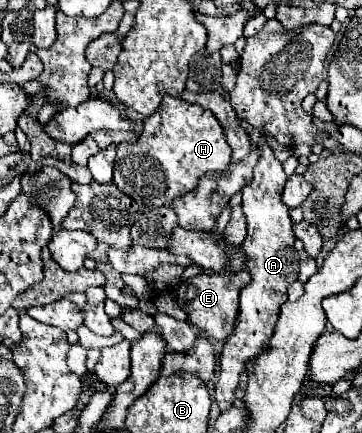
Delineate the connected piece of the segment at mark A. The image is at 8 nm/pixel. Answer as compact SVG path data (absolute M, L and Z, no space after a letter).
M264 140L258 144L260 148L260 160L254 166L254 178L248 186L242 188L242 212L248 220L248 236L242 244L242 252L246 254L248 260L248 272L252 274L252 282L248 286L244 286L240 290L240 312L238 312L238 322L236 322L236 330L234 334L224 342L222 354L220 354L220 376L218 376L218 384L216 384L216 402L220 406L220 412L228 410L234 402L234 390L238 386L238 376L244 372L246 368L246 360L254 358L256 354L260 354L270 340L270 334L274 332L274 324L278 320L278 312L280 306L288 300L286 290L288 286L298 278L298 252L294 250L294 232L292 232L292 222L288 216L288 206L280 200L284 182L286 182L286 174L282 170L282 164L274 158L272 150L264 144Z

